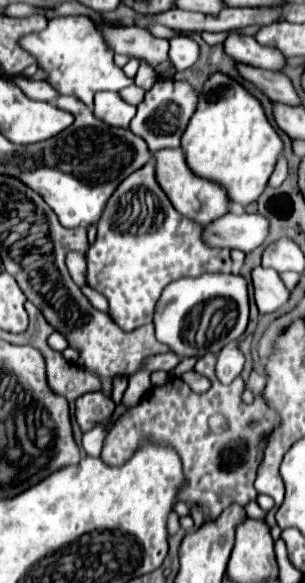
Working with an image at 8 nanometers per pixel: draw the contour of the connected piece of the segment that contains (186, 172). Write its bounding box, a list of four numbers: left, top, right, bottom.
[154,148,230,224]

